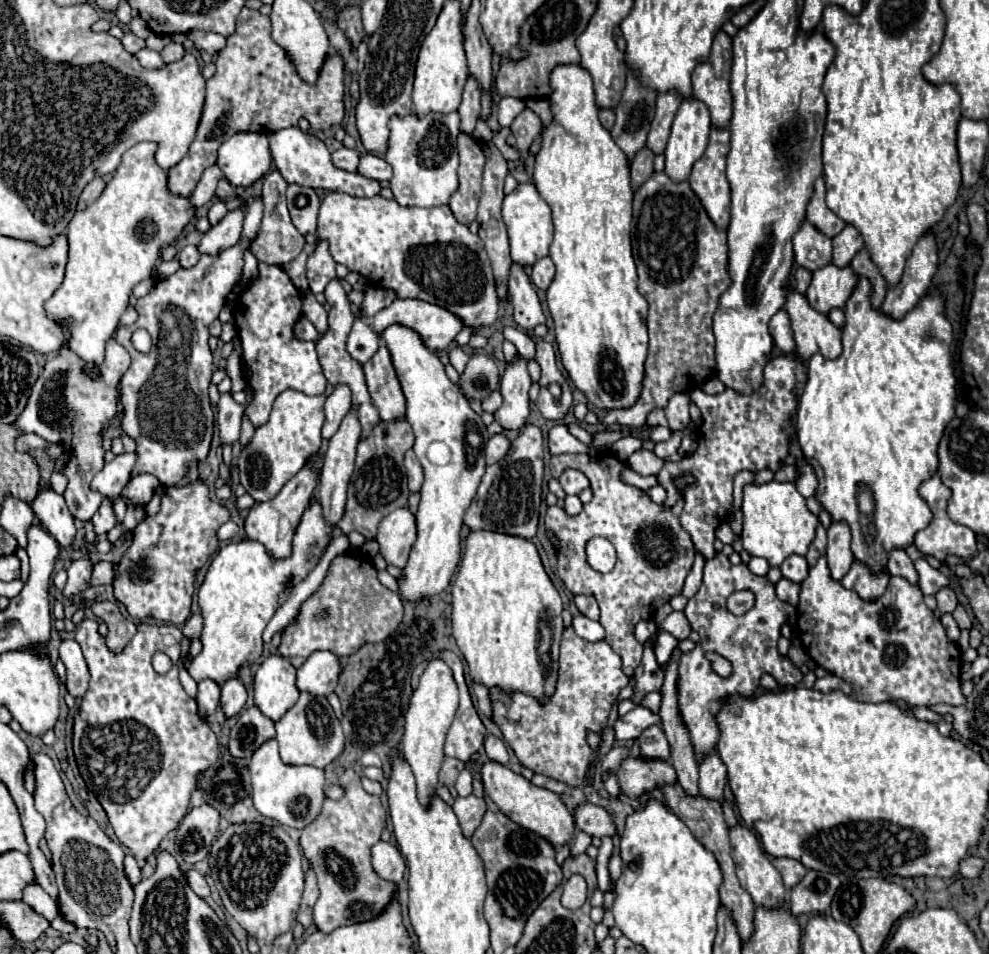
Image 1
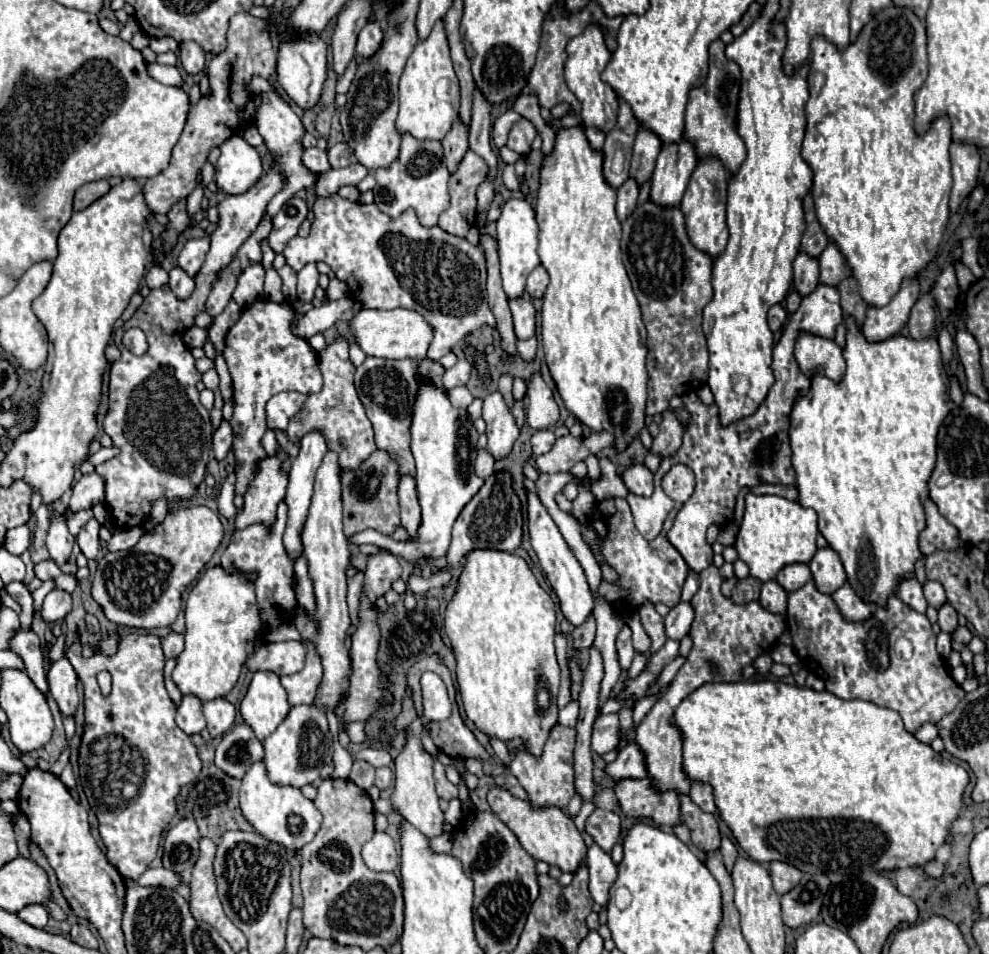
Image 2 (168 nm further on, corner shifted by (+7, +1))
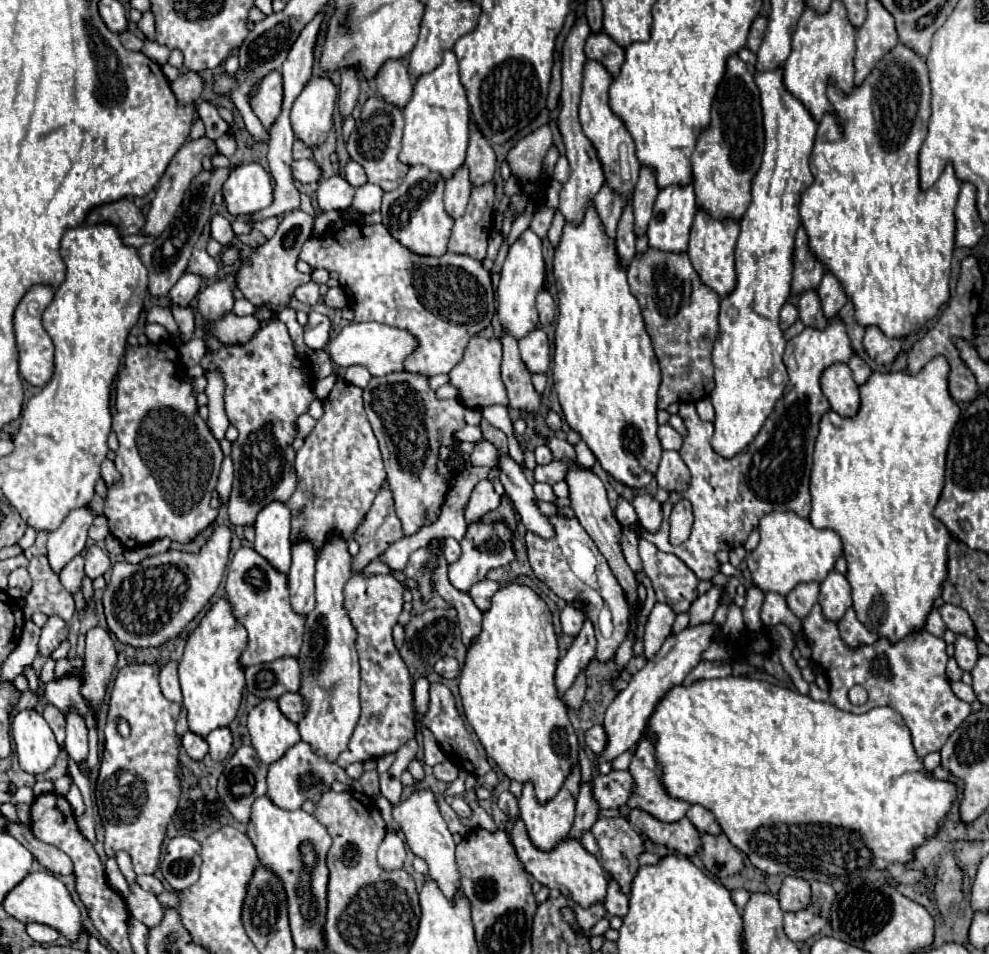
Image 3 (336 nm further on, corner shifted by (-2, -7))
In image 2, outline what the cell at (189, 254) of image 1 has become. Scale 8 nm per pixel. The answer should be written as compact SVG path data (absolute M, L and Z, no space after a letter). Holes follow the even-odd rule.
M175 267L169 273L169 281L167 287L171 287L171 291L175 291L177 299L187 299L187 295L191 295L191 291L195 289L195 281L179 267Z

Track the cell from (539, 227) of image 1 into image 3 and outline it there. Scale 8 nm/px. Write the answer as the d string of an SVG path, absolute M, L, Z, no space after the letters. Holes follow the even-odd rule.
M526 229L506 255L500 283L498 283L498 319L504 329L508 329L516 339L524 337L532 327L538 325L538 311L536 311L536 293L544 287L544 257L542 257L542 239L532 231Z

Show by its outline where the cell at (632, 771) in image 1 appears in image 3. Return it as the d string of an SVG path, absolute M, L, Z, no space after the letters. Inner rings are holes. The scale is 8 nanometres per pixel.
M632 809L628 815L628 821L640 833L650 837L654 843L666 845L686 857L694 855L700 849L700 833L688 817L682 817L680 821L674 821L674 823L664 823L642 809Z

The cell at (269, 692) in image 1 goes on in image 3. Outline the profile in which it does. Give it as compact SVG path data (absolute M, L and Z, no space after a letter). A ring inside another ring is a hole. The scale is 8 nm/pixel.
M264 699L248 713L248 731L264 765L280 759L288 747L300 741L296 723L280 711L276 699Z

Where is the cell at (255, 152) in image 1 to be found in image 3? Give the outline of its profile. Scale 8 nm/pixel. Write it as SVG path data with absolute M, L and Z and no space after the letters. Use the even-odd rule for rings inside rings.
M242 163L224 183L224 203L230 215L248 215L272 203L270 173L260 163Z

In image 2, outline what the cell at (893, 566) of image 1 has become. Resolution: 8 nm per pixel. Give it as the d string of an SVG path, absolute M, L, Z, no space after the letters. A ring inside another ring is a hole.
M915 577L905 579L905 581L899 583L899 587L897 587L897 597L899 597L903 603L907 603L911 609L919 611L919 613L925 613L925 609L927 609L927 601L925 601L925 597L923 597L923 589L921 589L921 585L919 585L919 581L917 581Z

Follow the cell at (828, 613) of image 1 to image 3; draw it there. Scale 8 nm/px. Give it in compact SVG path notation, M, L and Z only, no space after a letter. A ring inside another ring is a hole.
M816 603L802 619L802 633L812 649L812 663L830 683L830 703L852 713L866 713L880 705L896 709L912 733L918 757L924 757L930 751L940 751L950 733L972 713L972 707L952 693L946 679L948 655L944 639L928 631L914 631L896 643L880 637L874 645L848 647L842 641L836 623L828 621L822 615L822 607ZM904 655L908 661L902 659ZM854 685L862 685L868 691L868 701L862 707L850 707L848 691Z

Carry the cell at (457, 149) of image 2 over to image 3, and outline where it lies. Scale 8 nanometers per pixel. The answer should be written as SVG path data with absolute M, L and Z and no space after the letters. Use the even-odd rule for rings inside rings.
M460 165L454 171L454 175L446 181L446 193L444 193L444 207L454 219L458 219L464 213L470 191L472 191L472 181L468 165Z

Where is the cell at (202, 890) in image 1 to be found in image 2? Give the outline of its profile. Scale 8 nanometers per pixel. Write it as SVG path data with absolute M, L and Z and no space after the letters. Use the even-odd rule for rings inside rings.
M147 869L139 879L137 879L139 885L143 887L169 887L169 889L175 889L181 881L179 881L179 875L169 871L169 869Z

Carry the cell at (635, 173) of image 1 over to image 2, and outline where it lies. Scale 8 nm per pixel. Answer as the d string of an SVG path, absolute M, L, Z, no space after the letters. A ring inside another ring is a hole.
M627 179L619 189L617 189L617 205L615 205L615 213L619 215L619 221L623 223L623 219L627 219L627 215L631 215L631 211L635 209L639 197L639 187L635 183L635 179Z

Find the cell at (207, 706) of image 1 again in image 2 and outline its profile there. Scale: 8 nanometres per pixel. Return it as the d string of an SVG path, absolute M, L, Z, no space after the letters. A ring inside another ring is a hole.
M185 695L181 707L177 709L175 723L179 729L183 729L187 735L203 733L205 729L205 717L203 717L203 703L195 695Z

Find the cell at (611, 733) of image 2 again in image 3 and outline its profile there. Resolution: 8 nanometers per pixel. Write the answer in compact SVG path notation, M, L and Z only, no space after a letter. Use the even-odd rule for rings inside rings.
M594 725L590 731L586 731L586 747L592 749L596 755L602 755L606 745L608 745L608 735L602 725Z

